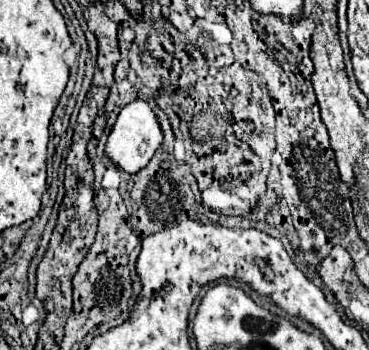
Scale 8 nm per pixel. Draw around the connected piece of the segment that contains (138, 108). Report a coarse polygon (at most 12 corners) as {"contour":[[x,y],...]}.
{"contour":[[147,101],[119,113],[105,153],[133,175],[163,143]]}

